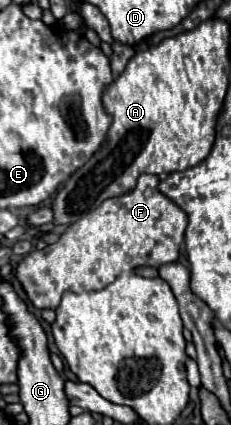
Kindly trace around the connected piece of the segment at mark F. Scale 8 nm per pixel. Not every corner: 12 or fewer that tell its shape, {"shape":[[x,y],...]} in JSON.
{"shape":[[158,175],[106,199],[16,277],[34,307],[178,261]]}

